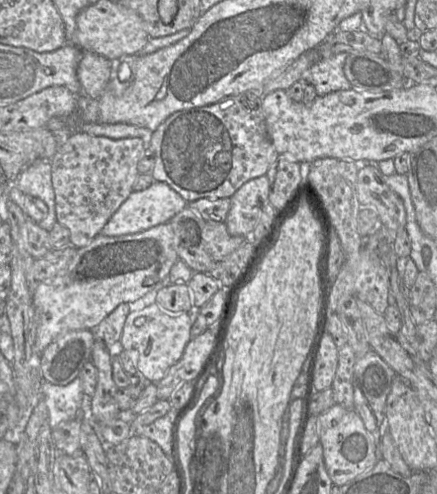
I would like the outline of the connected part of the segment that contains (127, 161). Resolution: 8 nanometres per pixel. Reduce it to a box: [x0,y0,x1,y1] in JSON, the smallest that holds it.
[50,131,146,249]

